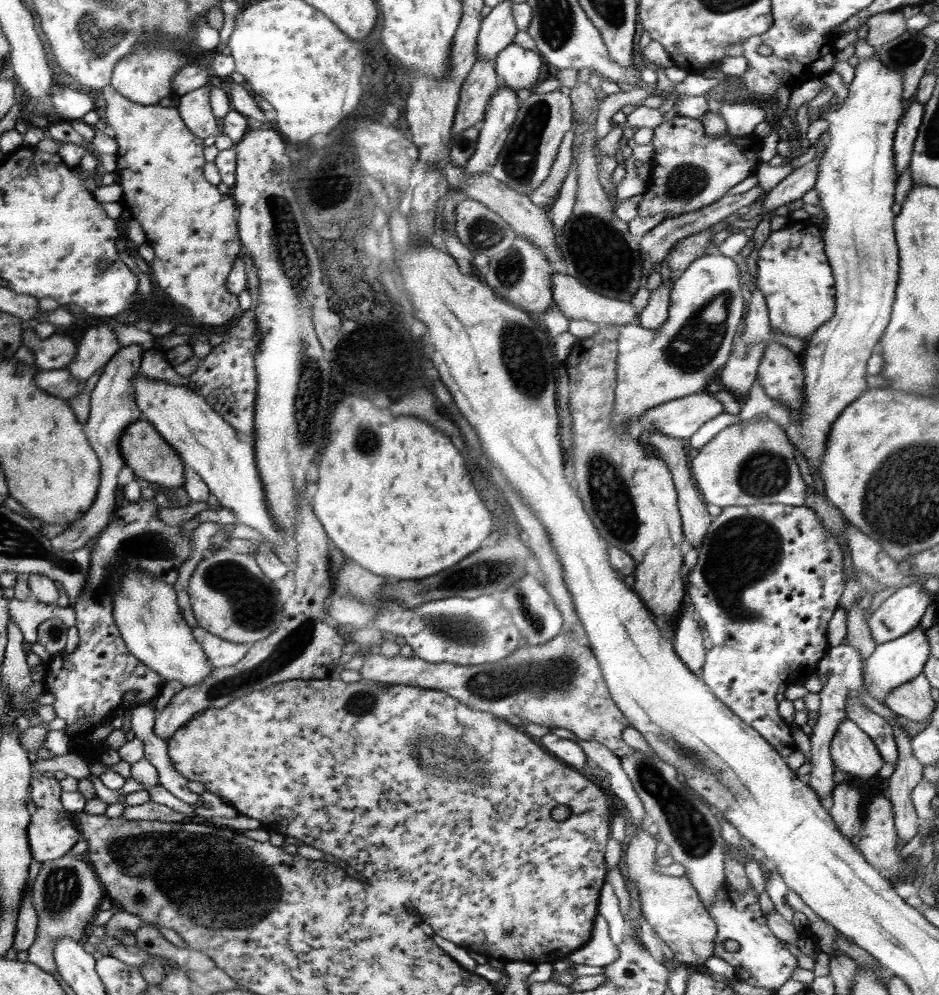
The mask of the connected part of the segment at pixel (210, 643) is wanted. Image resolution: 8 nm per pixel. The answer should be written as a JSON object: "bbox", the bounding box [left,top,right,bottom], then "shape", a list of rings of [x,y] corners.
{"bbox":[191,626,251,668],"shape":[[[200,626],[191,627],[194,638],[202,645],[203,651],[213,668],[232,666],[242,660],[251,644],[238,644],[224,640]]]}

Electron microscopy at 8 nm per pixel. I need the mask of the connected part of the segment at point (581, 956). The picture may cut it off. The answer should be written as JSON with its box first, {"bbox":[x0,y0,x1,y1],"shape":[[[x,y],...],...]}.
{"bbox":[568,914,619,967],"shape":[[[597,914],[594,919],[591,935],[590,942],[574,950],[568,959],[578,964],[605,967],[619,958],[618,946],[614,945],[609,935],[608,921],[601,914]]]}

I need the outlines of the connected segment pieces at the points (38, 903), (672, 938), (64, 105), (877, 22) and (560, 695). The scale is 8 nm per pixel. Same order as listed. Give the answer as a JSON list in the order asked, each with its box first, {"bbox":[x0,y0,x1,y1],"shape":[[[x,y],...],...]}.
[{"bbox":[28,854,105,978],"shape":[[[66,854],[42,864],[31,891],[31,901],[38,914],[38,928],[36,941],[28,949],[28,960],[57,978],[59,972],[56,973],[54,945],[62,937],[81,939],[82,931],[91,922],[91,918],[105,898],[104,888],[86,860],[76,859],[74,854]]]},{"bbox":[624,826,717,968],"shape":[[[644,826],[629,836],[628,848],[624,854],[626,879],[636,883],[635,892],[639,893],[641,912],[645,920],[660,939],[674,954],[676,963],[685,963],[690,968],[700,967],[706,960],[714,957],[714,940],[717,926],[708,914],[698,892],[685,878],[664,876],[655,870],[655,837],[650,836]]]},{"bbox":[51,87,94,121],"shape":[[[66,87],[51,94],[51,105],[66,121],[71,119],[81,120],[85,114],[93,110],[94,103],[88,97],[87,91]]]},{"bbox":[866,10,907,51],"shape":[[[901,10],[884,11],[870,16],[866,42],[877,51],[881,45],[894,40],[907,29],[907,22]]]},{"bbox":[359,630,634,758],"shape":[[[572,630],[561,631],[561,634],[546,644],[519,646],[510,656],[503,658],[500,662],[474,666],[460,666],[450,662],[431,663],[415,655],[403,657],[398,654],[386,657],[376,650],[371,650],[365,654],[365,660],[359,673],[363,679],[374,682],[392,685],[408,684],[444,691],[448,696],[462,701],[462,704],[468,708],[480,712],[491,712],[516,728],[534,722],[534,724],[548,726],[553,731],[568,734],[575,739],[597,740],[618,758],[631,755],[634,750],[622,740],[623,730],[629,726],[629,722],[612,700],[599,662],[590,647],[578,642]]]}]

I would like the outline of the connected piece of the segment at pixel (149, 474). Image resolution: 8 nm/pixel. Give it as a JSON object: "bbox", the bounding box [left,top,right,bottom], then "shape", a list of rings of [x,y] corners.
{"bbox":[119,419,186,489],"shape":[[[138,419],[124,429],[119,447],[126,466],[134,471],[138,480],[151,482],[164,489],[182,487],[186,477],[186,466],[178,453],[158,434],[148,421]]]}

